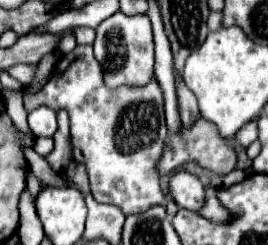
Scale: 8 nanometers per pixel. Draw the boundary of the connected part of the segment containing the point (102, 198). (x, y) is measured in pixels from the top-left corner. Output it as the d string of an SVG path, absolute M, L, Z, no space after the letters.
M76 46L58 60L52 78L36 96L26 96L24 88L26 110L30 112L40 104L48 104L52 110L64 108L70 114L74 160L86 166L96 202L118 206L124 216L164 204L154 166L160 160L160 148L168 130L164 122L164 96L156 78L140 88L108 88L104 84L104 70L94 60L92 46Z

